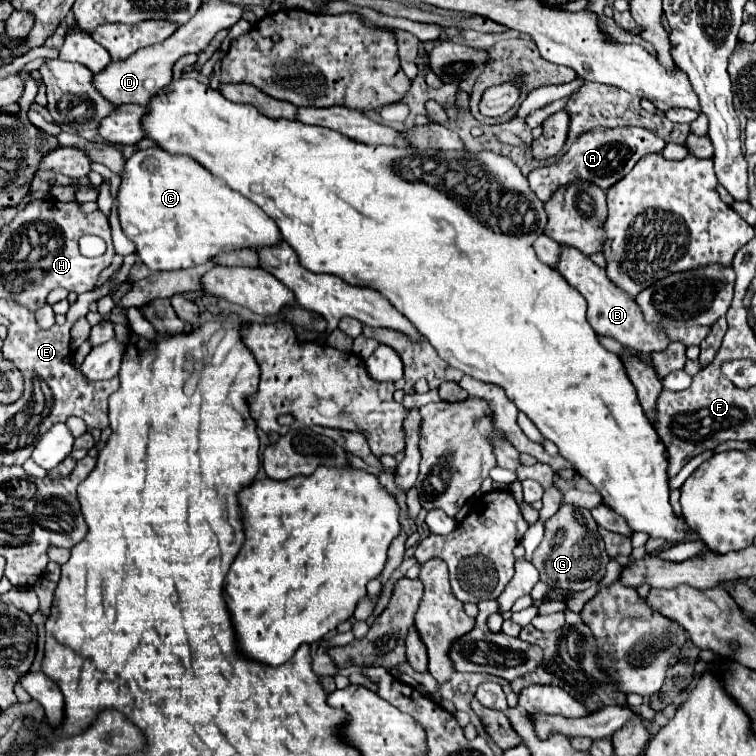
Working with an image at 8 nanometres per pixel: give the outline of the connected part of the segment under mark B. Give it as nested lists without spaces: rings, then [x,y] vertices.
[[[562,246],[562,254],[560,254],[560,262],[556,268],[572,288],[576,288],[588,302],[588,322],[590,326],[596,330],[596,334],[600,336],[608,336],[608,338],[616,338],[620,344],[638,350],[638,352],[662,352],[668,348],[670,340],[666,338],[666,334],[662,334],[662,330],[658,330],[658,326],[650,326],[644,318],[642,318],[642,310],[636,304],[634,298],[630,298],[630,294],[626,294],[622,288],[614,286],[608,280],[608,274],[604,268],[596,266],[588,256],[580,254],[578,250],[570,248],[570,246]]]

